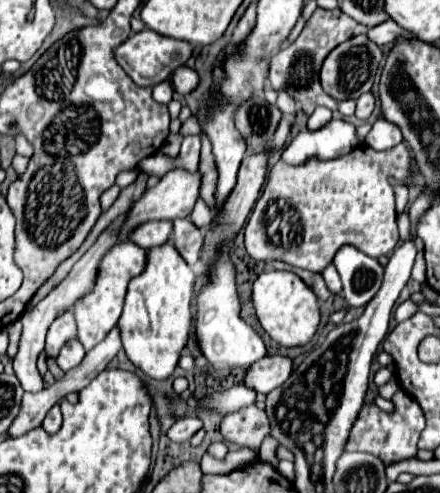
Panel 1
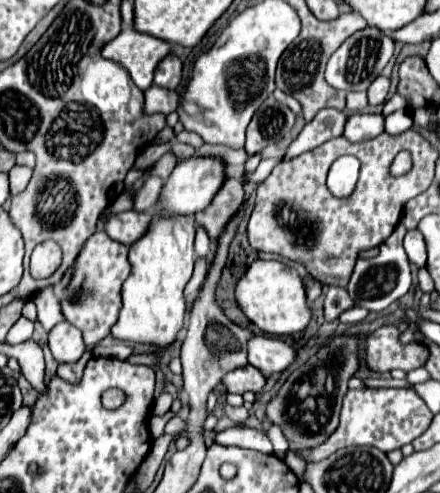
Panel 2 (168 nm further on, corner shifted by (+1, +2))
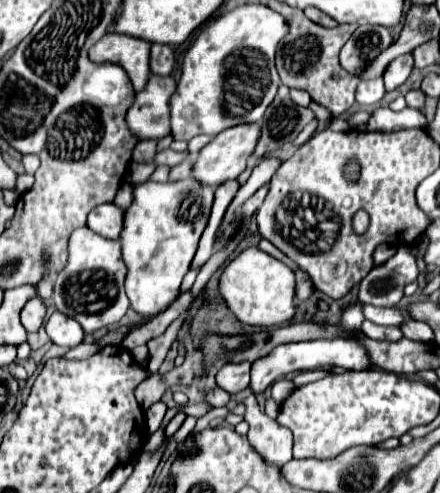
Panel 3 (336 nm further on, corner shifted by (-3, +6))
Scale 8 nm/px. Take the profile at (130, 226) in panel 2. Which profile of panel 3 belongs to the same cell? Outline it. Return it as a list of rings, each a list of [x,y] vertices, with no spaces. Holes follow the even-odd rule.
[[[100,204],[88,214],[88,228],[92,228],[96,234],[118,240],[120,232],[124,228],[124,208],[116,204]]]

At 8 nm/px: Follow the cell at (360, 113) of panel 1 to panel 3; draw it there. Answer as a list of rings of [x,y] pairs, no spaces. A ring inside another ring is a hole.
[[[404,54],[404,56],[398,56],[396,60],[392,60],[384,72],[384,86],[386,86],[386,92],[392,92],[396,90],[400,84],[404,84],[404,80],[410,76],[410,70],[414,66],[414,60],[412,60],[412,54]]]

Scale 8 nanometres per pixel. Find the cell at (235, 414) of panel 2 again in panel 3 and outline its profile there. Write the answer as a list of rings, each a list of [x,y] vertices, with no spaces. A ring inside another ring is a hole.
[[[214,388],[214,390],[210,390],[210,392],[206,394],[206,400],[208,400],[212,406],[226,406],[228,400],[230,400],[230,394],[224,392],[224,390],[220,390],[220,388]]]

